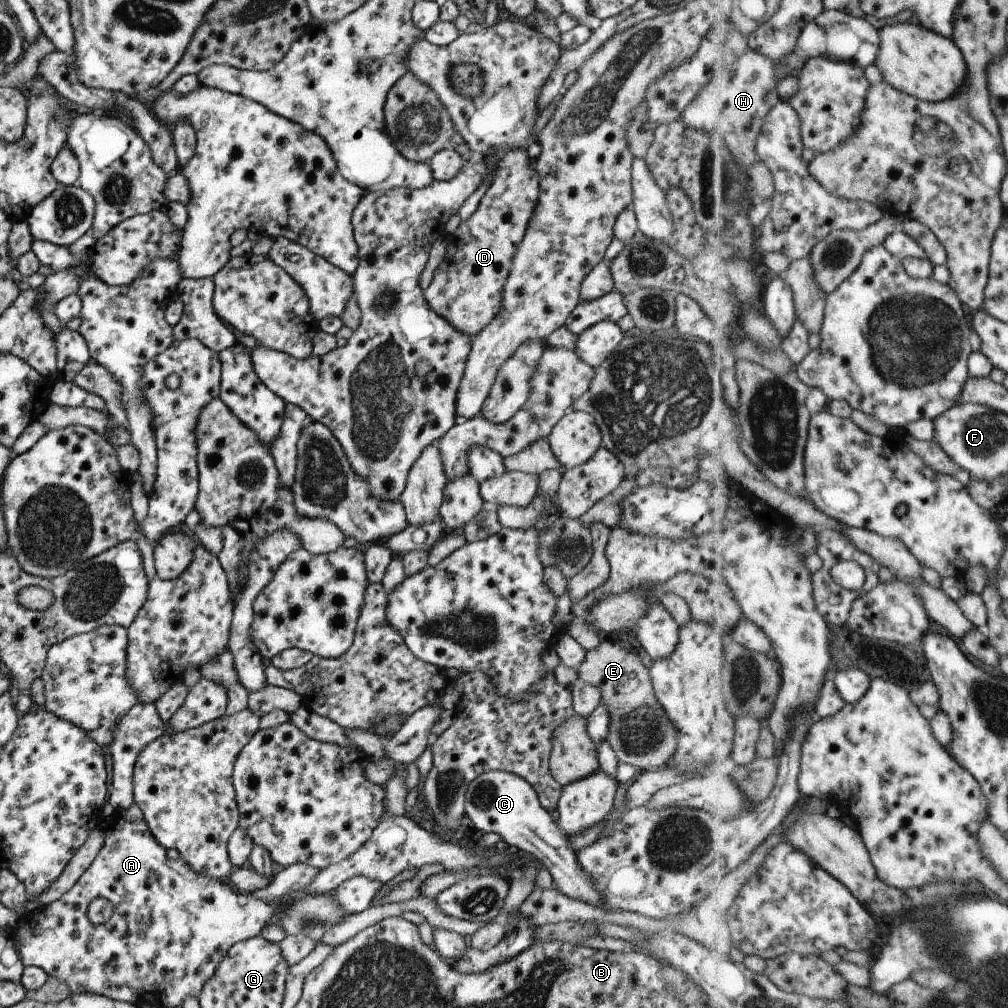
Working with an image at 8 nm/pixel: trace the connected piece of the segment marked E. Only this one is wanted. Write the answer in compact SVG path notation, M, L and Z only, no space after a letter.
M606 638L598 647L586 653L582 664L576 670L578 678L600 691L601 704L606 705L609 710L607 739L620 763L632 764L639 771L653 771L671 762L677 749L679 732L656 698L649 670L642 664L638 653L630 652L612 639Z

